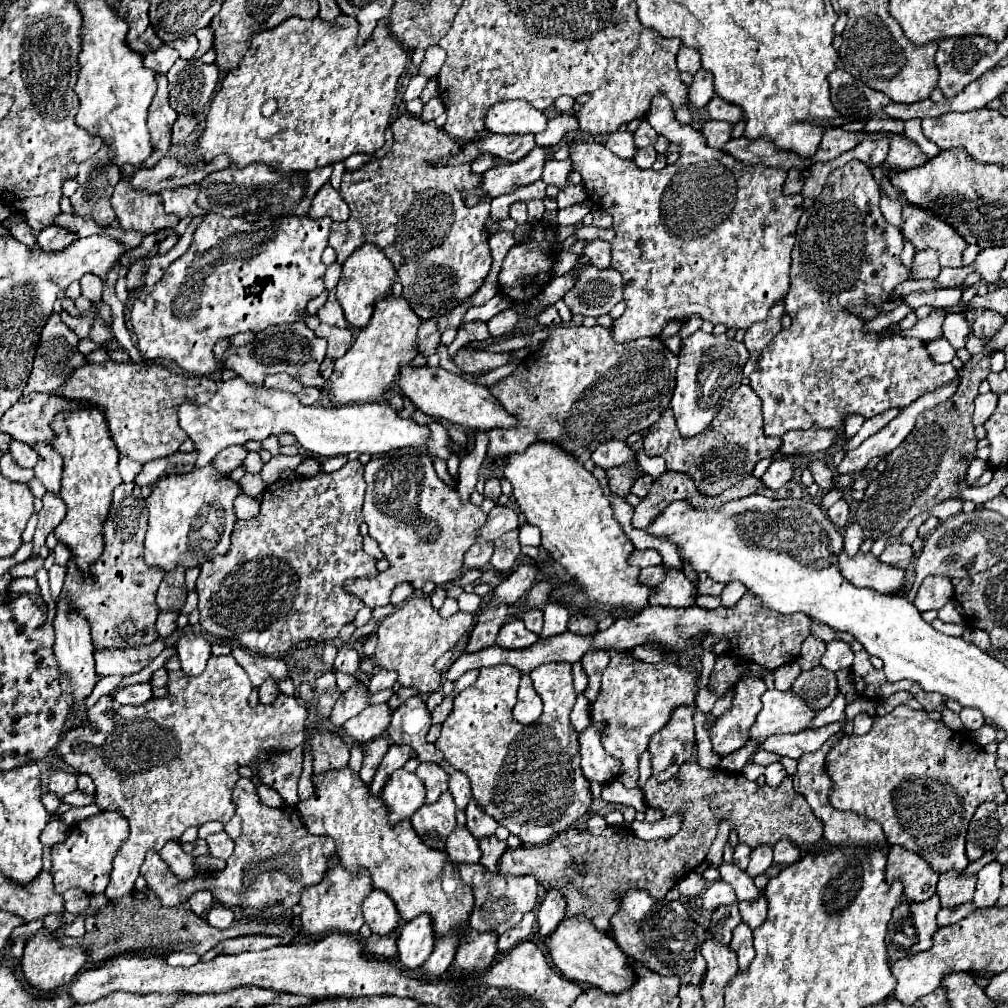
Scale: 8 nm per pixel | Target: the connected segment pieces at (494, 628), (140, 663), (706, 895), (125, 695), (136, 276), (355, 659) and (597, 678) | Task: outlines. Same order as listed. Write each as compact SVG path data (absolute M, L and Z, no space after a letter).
M491 606L491 610L483 610L477 618L475 628L471 630L467 652L493 646L499 628L507 622L507 614L509 614L509 606Z
M151 642L139 648L127 650L95 650L95 670L99 676L127 676L141 672L153 658L157 658L165 648L165 642Z
M723 880L711 882L709 888L703 892L703 908L707 908L707 910L715 910L723 904L733 904L733 902L737 902L735 892Z
M131 684L131 686L119 686L115 688L115 700L121 704L139 706L151 700L151 686L149 684Z
M141 258L141 260L137 260L135 264L131 264L129 274L127 274L127 288L129 288L129 290L135 290L135 286L139 286L141 276L143 276L143 270L145 270L145 260L147 260L147 258Z
M341 646L339 648L339 652L337 652L337 658L335 658L335 664L333 664L333 668L337 668L337 670L341 670L341 672L345 672L345 674L357 674L357 670L359 670L359 654L357 654L357 650L355 648L347 648L347 646Z
M591 650L591 654L585 654L581 658L581 664L583 664L585 674L589 676L589 684L587 684L585 696L591 702L595 702L595 698L599 694L599 688L601 688L601 674L609 664L609 652L607 650Z

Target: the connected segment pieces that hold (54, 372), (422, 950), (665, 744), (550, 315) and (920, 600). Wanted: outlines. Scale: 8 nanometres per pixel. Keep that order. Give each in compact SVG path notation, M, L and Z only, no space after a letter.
M51 314L49 322L45 324L43 328L43 334L41 334L41 342L37 346L37 354L35 354L35 364L33 364L33 370L31 370L31 376L29 376L29 382L25 386L25 392L55 392L61 388L61 384L65 382L67 374L83 364L85 362L85 356L77 350L77 342L79 338L75 336L73 330L69 330L61 320L59 320L59 314Z
M421 914L401 926L397 948L399 960L407 970L421 968L423 962L431 956L433 946L435 934L431 930L431 918L427 918L427 914Z
M677 706L671 722L667 722L667 726L663 726L663 730L651 738L649 752L653 760L653 776L659 782L675 776L679 766L691 758L695 742L693 714L695 708Z
M547 306L547 308L537 316L537 322L543 324L543 326L559 326L559 324L561 324L561 318L559 318L555 306Z
M931 576L931 578L925 578L923 584L919 586L919 592L917 592L913 604L919 612L927 612L927 610L943 608L951 598L953 598L951 580Z

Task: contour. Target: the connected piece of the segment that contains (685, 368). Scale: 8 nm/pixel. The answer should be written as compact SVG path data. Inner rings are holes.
M697 330L687 340L683 340L679 350L677 386L671 398L677 428L683 438L691 438L703 432L711 424L715 414L729 404L733 392L741 386L747 358L747 346L743 346L743 342L737 342L735 338L729 338L727 334L715 336Z

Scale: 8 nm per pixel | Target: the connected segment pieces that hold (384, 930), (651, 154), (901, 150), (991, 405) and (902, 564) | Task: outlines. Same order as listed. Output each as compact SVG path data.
M373 890L363 900L363 918L369 924L371 932L387 936L399 926L399 912L395 910L395 904L383 890Z
M647 146L647 148L641 148L641 150L635 154L633 162L635 162L639 168L647 170L647 168L651 168L651 166L653 166L655 158L657 158L657 152L655 152L655 148L653 148L653 146Z
M893 134L891 138L891 150L887 160L881 164L883 170L883 192L891 198L901 196L899 190L895 190L889 182L889 170L897 168L897 170L905 170L905 168L913 168L913 166L923 166L927 162L927 156L921 152L921 148L905 138L905 134Z
M987 392L987 394L979 394L975 398L975 412L973 412L973 424L979 426L979 424L985 424L987 418L995 412L995 406L997 406L997 394L995 392Z
M899 542L889 544L879 556L879 562L887 564L887 566L893 566L893 568L901 568L901 570L905 570L913 560L915 560L915 554L913 554L911 546L909 544L899 544Z

